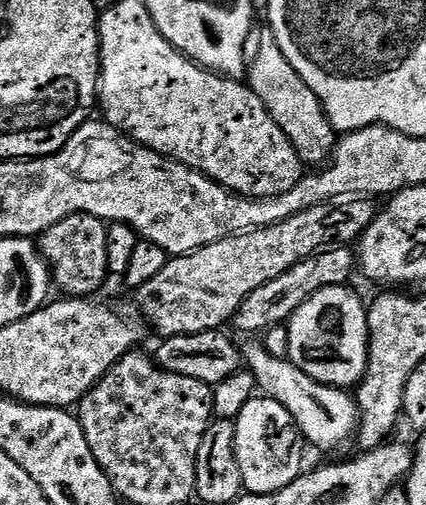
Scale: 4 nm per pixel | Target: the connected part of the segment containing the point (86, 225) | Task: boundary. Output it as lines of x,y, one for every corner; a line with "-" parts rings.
72,215
63,217
51,229
39,236
39,250
49,265
52,282
66,296
83,299
96,296
96,291
110,278
107,269
107,233
106,220
93,215

